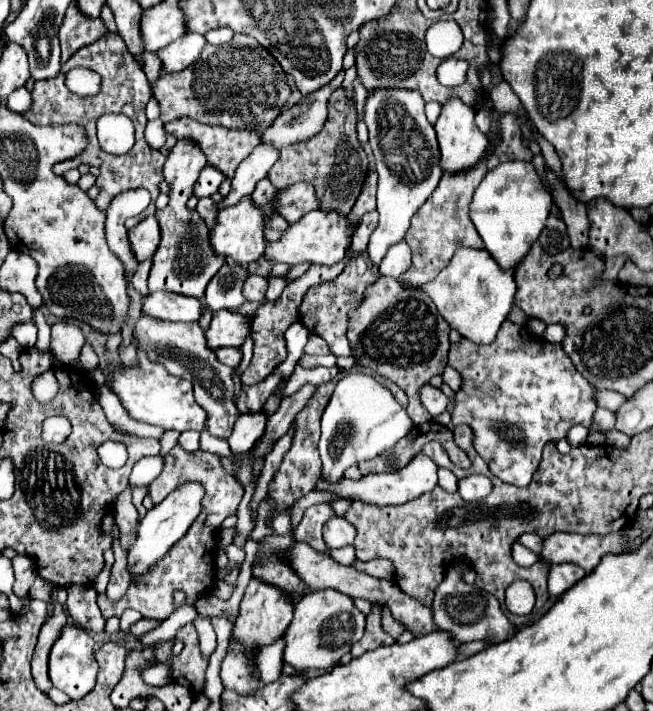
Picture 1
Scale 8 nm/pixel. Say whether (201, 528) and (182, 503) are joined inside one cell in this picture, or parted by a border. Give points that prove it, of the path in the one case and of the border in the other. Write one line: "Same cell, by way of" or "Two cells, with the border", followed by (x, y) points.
Two cells, with the border (184, 538), (187, 535), (188, 529), (192, 526), (192, 523), (194, 523), (194, 521), (197, 519), (197, 516), (200, 514), (201, 500), (203, 498)

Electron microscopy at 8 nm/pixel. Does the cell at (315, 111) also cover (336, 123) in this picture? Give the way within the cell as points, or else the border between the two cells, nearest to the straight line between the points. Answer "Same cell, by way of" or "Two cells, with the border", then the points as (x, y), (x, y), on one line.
Two cells, with the border (279, 152), (284, 150), (284, 147), (288, 147), (288, 145), (307, 141), (322, 131), (328, 116), (327, 106), (332, 93), (342, 86)

